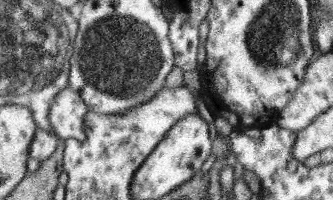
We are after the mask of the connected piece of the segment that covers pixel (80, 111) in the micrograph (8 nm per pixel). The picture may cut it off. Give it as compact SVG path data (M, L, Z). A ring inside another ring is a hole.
M70 88L64 89L51 105L50 121L54 134L62 141L68 137L84 141L84 116L88 112L88 105L79 92Z

